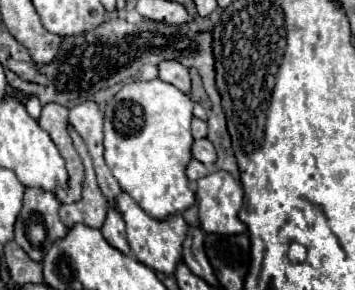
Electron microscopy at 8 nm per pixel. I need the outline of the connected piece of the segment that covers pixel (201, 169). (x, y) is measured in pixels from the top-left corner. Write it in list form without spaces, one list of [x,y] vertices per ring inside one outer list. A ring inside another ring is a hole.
[[[191,160],[191,164],[187,166],[187,178],[189,178],[189,182],[191,182],[191,184],[195,184],[199,178],[207,176],[209,172],[211,172],[211,168],[203,166],[203,164],[201,164],[201,162],[197,162],[197,160]]]

